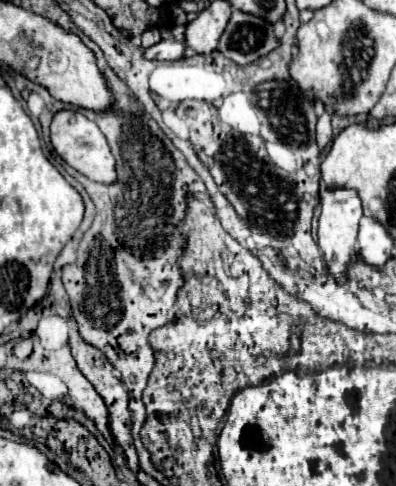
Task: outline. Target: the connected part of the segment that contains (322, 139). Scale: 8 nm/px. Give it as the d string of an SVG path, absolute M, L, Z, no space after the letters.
M324 113L324 115L318 119L318 125L316 125L316 143L318 143L318 149L322 151L330 141L332 141L330 115L328 115L328 113Z

